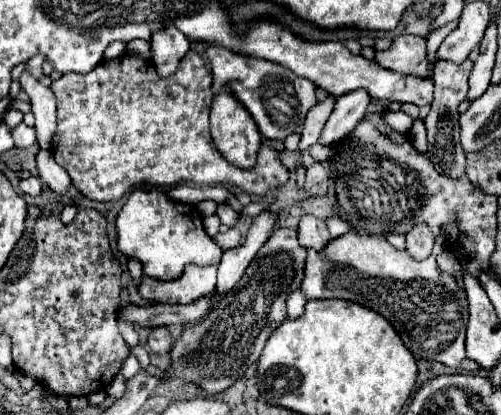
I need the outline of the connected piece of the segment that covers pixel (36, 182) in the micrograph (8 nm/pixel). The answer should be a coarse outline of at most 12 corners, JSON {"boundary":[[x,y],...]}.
{"boundary":[[40,178],[20,180],[20,190],[24,194],[40,194]]}

